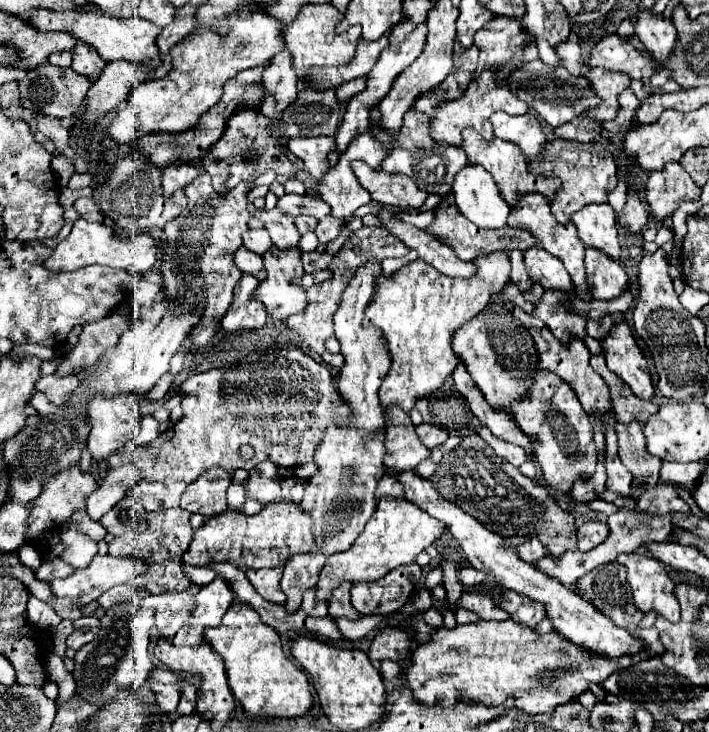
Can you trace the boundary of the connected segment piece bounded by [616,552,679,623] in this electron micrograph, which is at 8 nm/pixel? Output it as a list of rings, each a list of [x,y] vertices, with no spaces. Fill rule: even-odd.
[[[618,555],[618,563],[627,567],[627,581],[633,589],[635,605],[647,613],[657,611],[671,623],[679,621],[679,601],[673,595],[675,583],[669,579],[661,561],[647,555]]]

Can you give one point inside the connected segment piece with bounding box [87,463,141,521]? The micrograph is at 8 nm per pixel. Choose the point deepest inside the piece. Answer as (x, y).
(121, 480)

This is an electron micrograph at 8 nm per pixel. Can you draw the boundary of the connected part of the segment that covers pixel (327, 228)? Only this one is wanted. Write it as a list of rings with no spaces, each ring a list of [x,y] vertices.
[[[331,215],[320,219],[315,229],[315,234],[319,243],[327,244],[337,238],[342,230],[342,227],[343,222],[339,219],[333,218]]]

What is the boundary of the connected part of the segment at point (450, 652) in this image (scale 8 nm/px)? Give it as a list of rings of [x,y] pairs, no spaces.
[[[477,621],[455,629],[437,629],[431,641],[417,643],[403,677],[417,703],[457,705],[483,703],[487,707],[513,701],[527,715],[547,713],[575,701],[591,683],[603,683],[617,671],[619,659],[591,653],[559,633],[537,635],[531,627],[507,621]]]

